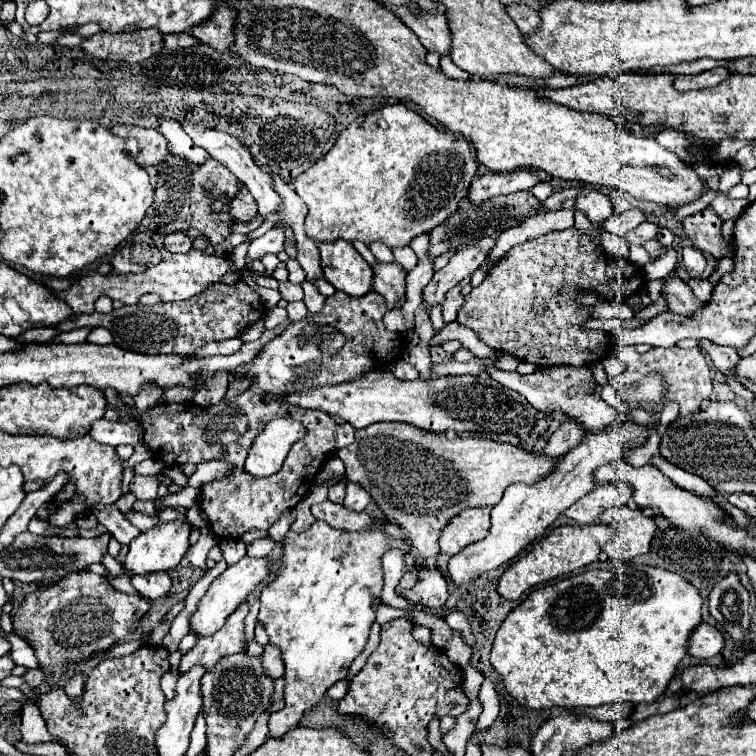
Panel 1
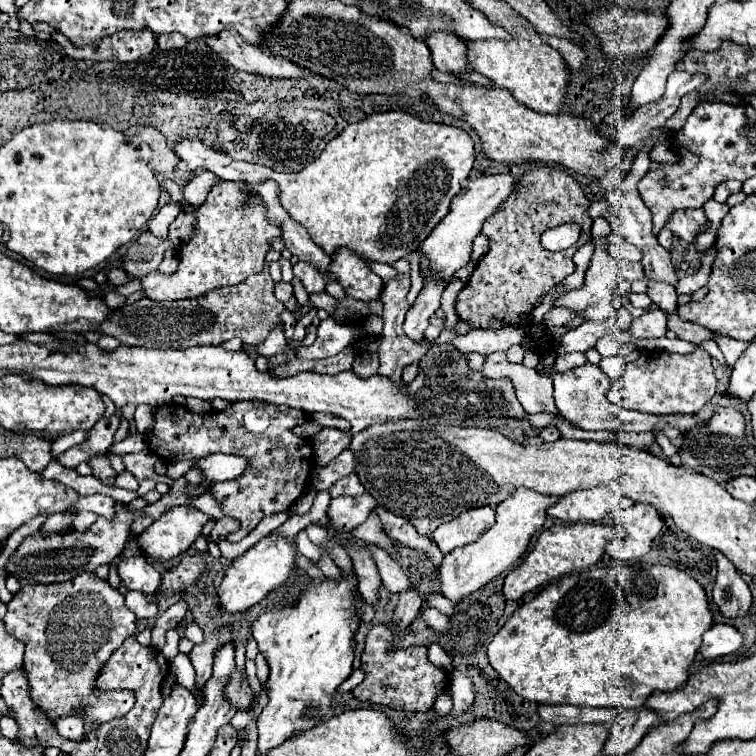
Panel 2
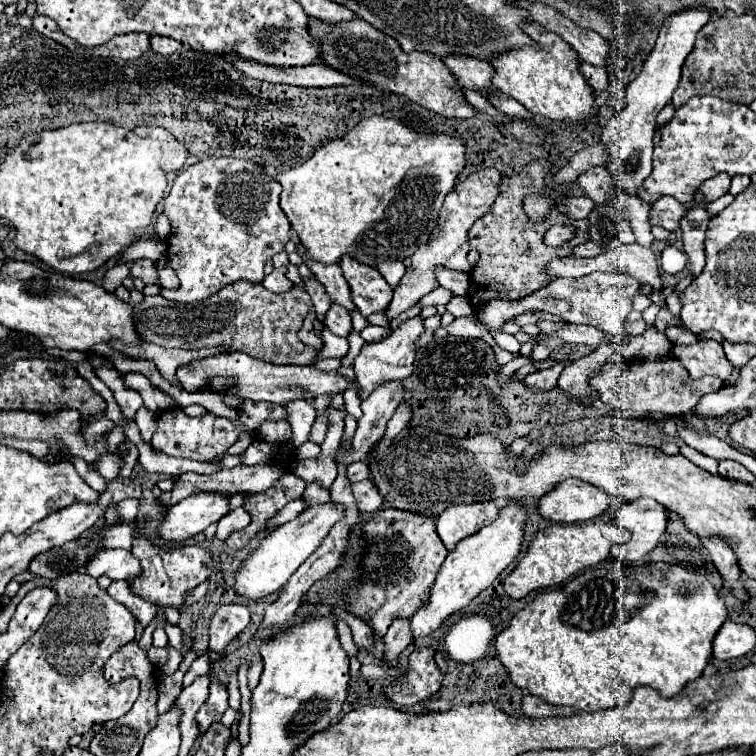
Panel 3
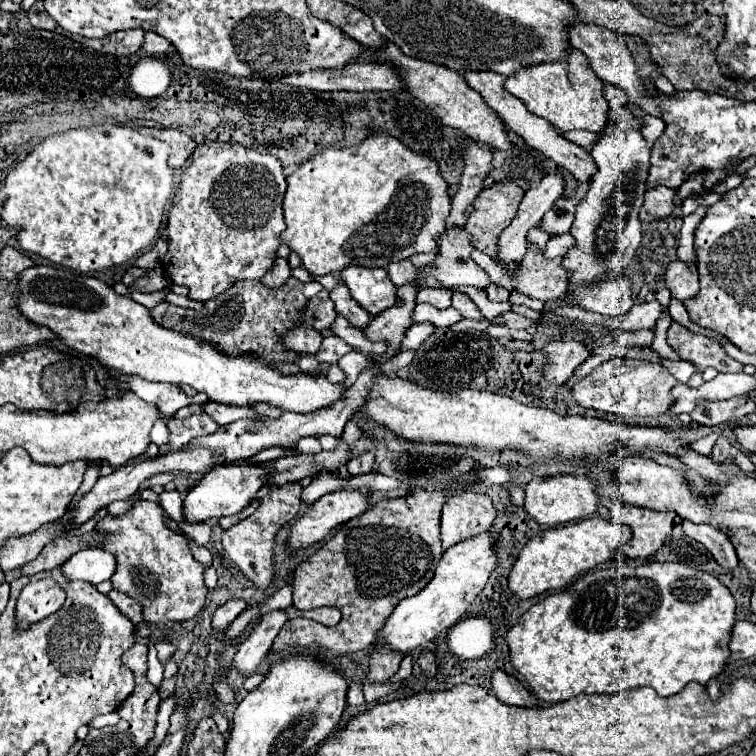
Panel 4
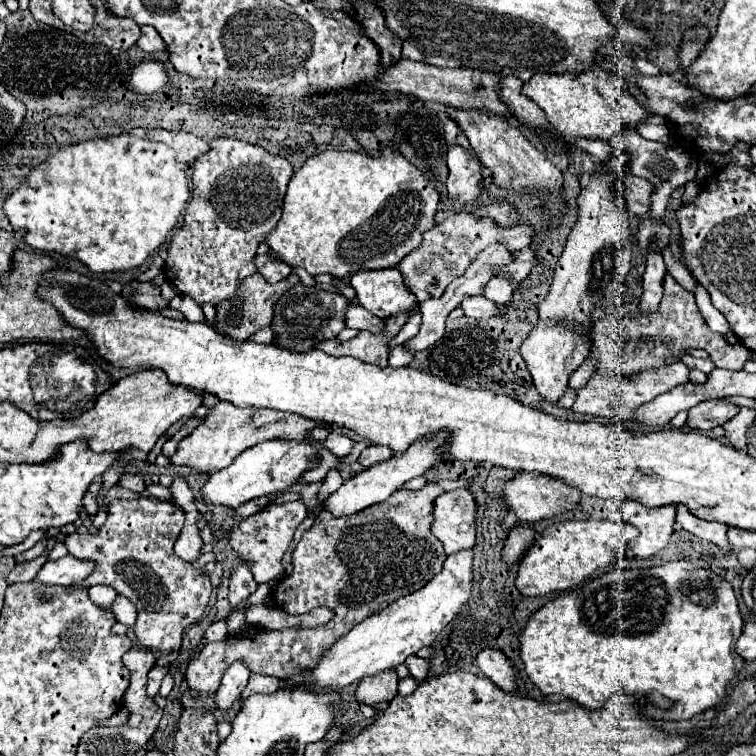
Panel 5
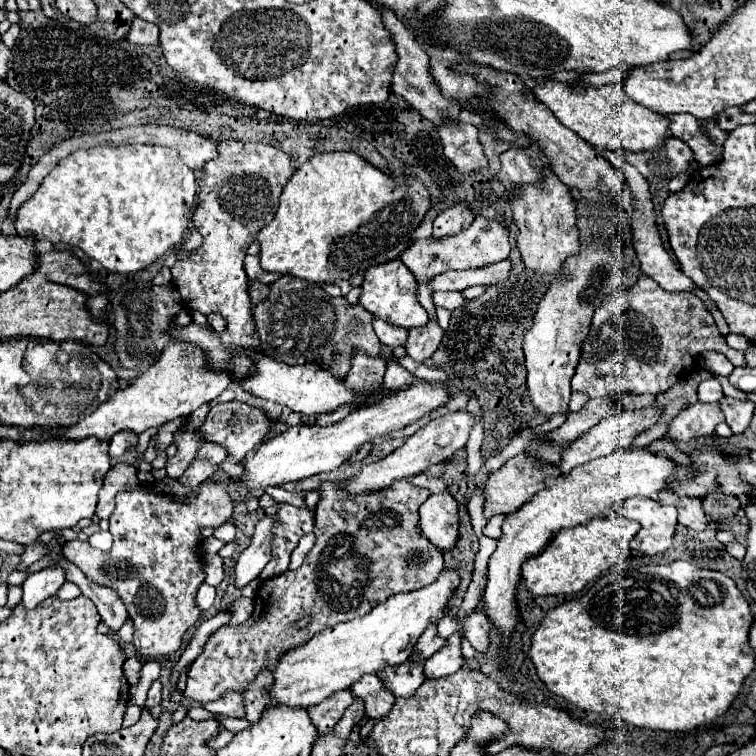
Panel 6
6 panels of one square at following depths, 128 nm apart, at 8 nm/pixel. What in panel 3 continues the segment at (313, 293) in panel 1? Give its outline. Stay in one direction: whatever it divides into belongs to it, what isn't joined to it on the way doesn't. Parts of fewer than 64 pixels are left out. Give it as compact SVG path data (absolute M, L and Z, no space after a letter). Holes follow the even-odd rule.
M332 304L332 308L328 310L328 320L324 320L324 324L328 322L328 330L330 332L336 332L338 336L350 336L352 332L352 320L350 320L350 314L344 306L338 306L338 304Z

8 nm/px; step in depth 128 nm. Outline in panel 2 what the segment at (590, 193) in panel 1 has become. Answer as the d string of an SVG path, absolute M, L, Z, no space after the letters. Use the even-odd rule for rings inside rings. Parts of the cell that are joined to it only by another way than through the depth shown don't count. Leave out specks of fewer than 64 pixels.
M600 238L600 240L594 240L594 256L592 256L592 262L590 262L590 268L584 276L584 282L580 288L572 288L572 290L566 290L566 292L558 292L554 286L550 292L546 292L542 298L540 298L540 304L544 302L554 302L554 306L560 306L560 308L568 308L570 312L578 314L582 320L596 320L596 322L604 322L604 320L610 320L610 318L616 318L616 306L614 306L614 300L616 300L616 288L618 288L618 282L620 282L620 272L616 272L616 262L614 258L606 252L606 238Z

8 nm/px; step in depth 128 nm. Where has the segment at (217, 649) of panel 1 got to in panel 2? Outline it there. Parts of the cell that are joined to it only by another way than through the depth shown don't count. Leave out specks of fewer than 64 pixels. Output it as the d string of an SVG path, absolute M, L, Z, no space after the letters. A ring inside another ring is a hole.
M228 628L220 630L218 634L210 634L206 636L202 646L194 646L194 650L190 652L190 662L196 670L196 690L194 690L194 698L200 700L204 684L208 682L208 676L212 676L212 652L218 648L218 644L226 644L232 642L232 634Z

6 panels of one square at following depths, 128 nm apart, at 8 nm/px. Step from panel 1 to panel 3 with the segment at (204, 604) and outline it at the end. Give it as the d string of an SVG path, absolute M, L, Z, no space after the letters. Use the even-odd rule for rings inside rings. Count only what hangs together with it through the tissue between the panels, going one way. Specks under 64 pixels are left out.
M324 502L324 504L306 508L298 518L268 532L268 536L262 540L260 548L256 552L252 552L240 566L240 570L236 574L236 582L234 582L236 592L246 598L258 600L258 598L272 594L280 586L284 586L288 582L288 578L298 570L298 566L302 562L306 562L306 558L322 544L322 540L328 536L330 528L338 520L344 518L344 514L346 514L346 508L342 504Z

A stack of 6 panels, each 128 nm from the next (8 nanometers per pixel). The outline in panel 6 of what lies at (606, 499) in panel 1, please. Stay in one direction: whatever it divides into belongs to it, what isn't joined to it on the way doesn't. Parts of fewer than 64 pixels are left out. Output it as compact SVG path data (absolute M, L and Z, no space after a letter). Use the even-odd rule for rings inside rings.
M518 454L510 460L504 462L504 466L492 474L488 474L488 480L484 484L484 518L490 520L496 514L512 514L520 508L520 504L524 504L532 494L536 494L540 488L546 486L546 482L552 476L558 476L560 468L552 466L552 464L538 464L536 456L532 454Z

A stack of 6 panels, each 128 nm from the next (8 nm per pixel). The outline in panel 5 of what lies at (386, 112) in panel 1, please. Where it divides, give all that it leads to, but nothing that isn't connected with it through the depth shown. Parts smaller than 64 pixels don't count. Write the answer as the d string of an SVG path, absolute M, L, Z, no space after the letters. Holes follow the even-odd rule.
M320 152L306 160L306 164L294 172L286 196L282 218L276 228L266 236L270 254L274 260L292 268L304 268L312 276L352 276L360 270L378 270L396 266L408 252L412 252L422 234L432 228L440 196L434 186L398 152L382 152L374 158L360 152Z

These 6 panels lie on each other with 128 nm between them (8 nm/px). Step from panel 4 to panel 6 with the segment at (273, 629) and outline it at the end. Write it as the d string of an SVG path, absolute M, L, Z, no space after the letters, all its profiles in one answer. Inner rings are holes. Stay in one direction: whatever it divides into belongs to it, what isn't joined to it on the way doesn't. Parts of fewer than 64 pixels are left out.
M228 692L228 696L224 696L224 700L216 700L214 704L204 704L204 708L208 708L214 714L224 714L230 718L244 718L244 698L242 694L236 692Z

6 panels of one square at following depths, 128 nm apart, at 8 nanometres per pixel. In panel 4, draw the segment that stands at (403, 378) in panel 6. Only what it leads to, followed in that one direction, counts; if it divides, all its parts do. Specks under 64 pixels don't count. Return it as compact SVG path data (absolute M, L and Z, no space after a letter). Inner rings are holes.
M420 322L420 324L414 324L412 328L408 328L402 344L400 344L400 350L418 350L418 346L434 332L434 324L430 322Z

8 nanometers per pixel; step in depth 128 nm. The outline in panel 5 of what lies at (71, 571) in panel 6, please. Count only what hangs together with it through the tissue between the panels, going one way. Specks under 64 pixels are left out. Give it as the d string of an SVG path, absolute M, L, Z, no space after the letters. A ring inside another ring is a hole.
M92 586L88 590L88 594L96 606L106 608L106 610L112 610L114 600L118 598L118 594L112 590L112 586Z

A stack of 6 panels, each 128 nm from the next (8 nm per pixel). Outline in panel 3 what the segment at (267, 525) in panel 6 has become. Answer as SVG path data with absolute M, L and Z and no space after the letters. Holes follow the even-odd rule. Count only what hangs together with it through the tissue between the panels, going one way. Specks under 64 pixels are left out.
M242 604L218 608L210 620L210 650L224 654L226 644L250 624L250 612Z

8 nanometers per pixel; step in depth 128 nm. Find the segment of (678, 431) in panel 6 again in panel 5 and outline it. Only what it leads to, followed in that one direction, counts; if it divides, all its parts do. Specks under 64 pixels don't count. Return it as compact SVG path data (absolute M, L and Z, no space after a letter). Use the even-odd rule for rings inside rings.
M706 400L688 412L686 426L690 430L704 434L704 432L710 432L712 428L728 422L736 412L738 412L738 408L734 404L728 404L722 400Z

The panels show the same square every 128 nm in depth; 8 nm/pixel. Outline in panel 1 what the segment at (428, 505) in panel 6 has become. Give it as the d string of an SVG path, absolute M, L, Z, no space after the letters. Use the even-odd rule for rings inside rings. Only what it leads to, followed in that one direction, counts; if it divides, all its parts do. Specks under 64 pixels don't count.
M490 506L468 508L452 518L450 524L440 530L440 552L454 556L468 544L482 540L490 528L490 510Z

